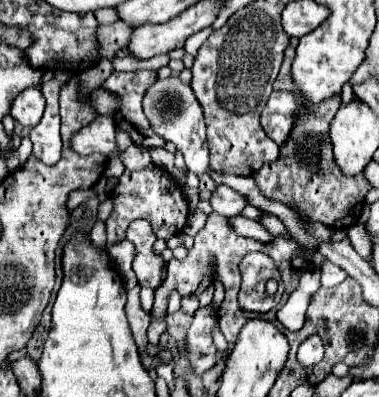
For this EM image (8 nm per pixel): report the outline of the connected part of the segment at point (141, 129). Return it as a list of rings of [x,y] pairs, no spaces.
[[[154,70],[138,72],[114,72],[102,88],[118,96],[118,110],[114,114],[116,128],[126,132],[132,138],[132,144],[138,148],[158,148],[164,146],[164,140],[156,136],[142,112],[142,96],[156,80]]]

